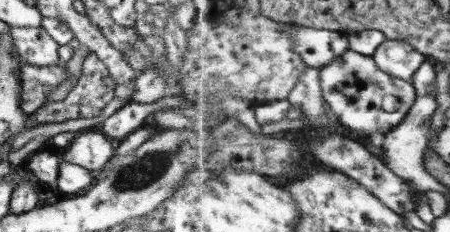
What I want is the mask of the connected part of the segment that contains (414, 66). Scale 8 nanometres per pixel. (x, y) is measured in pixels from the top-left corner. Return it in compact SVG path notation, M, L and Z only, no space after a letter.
M389 40L373 56L386 73L412 81L427 55L409 42Z

